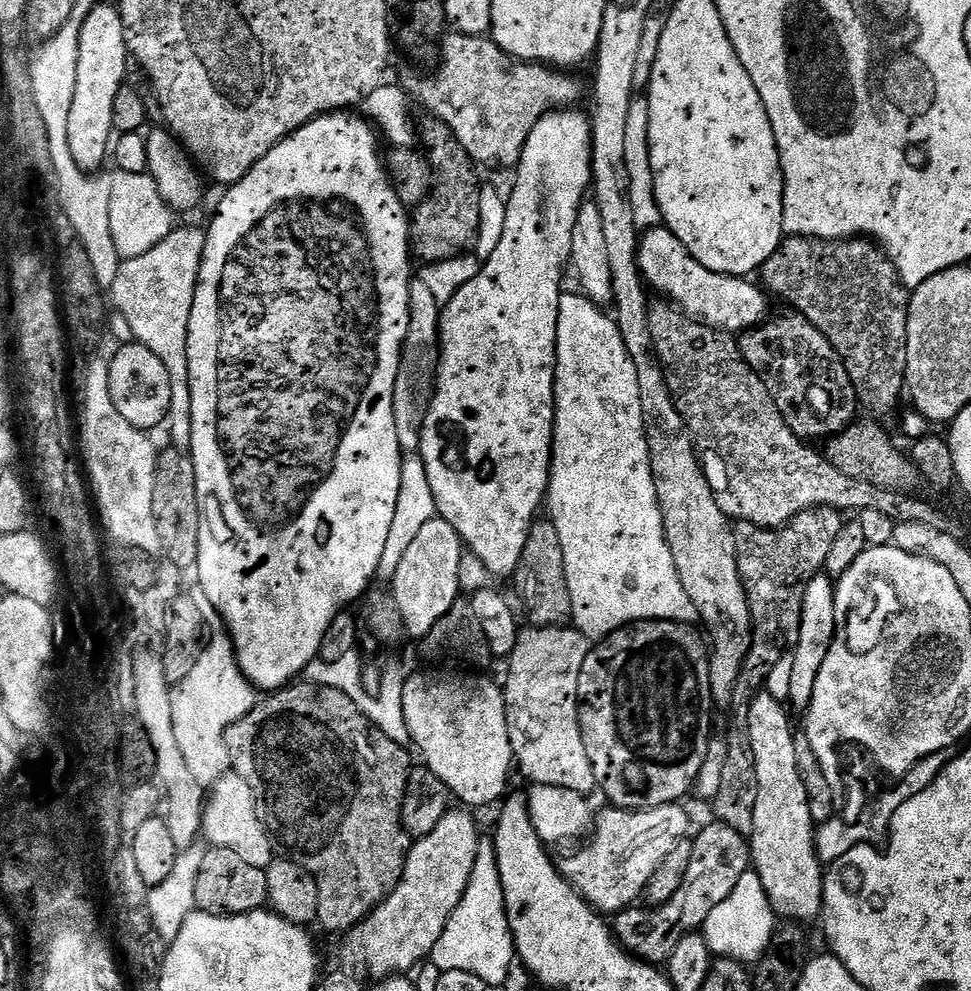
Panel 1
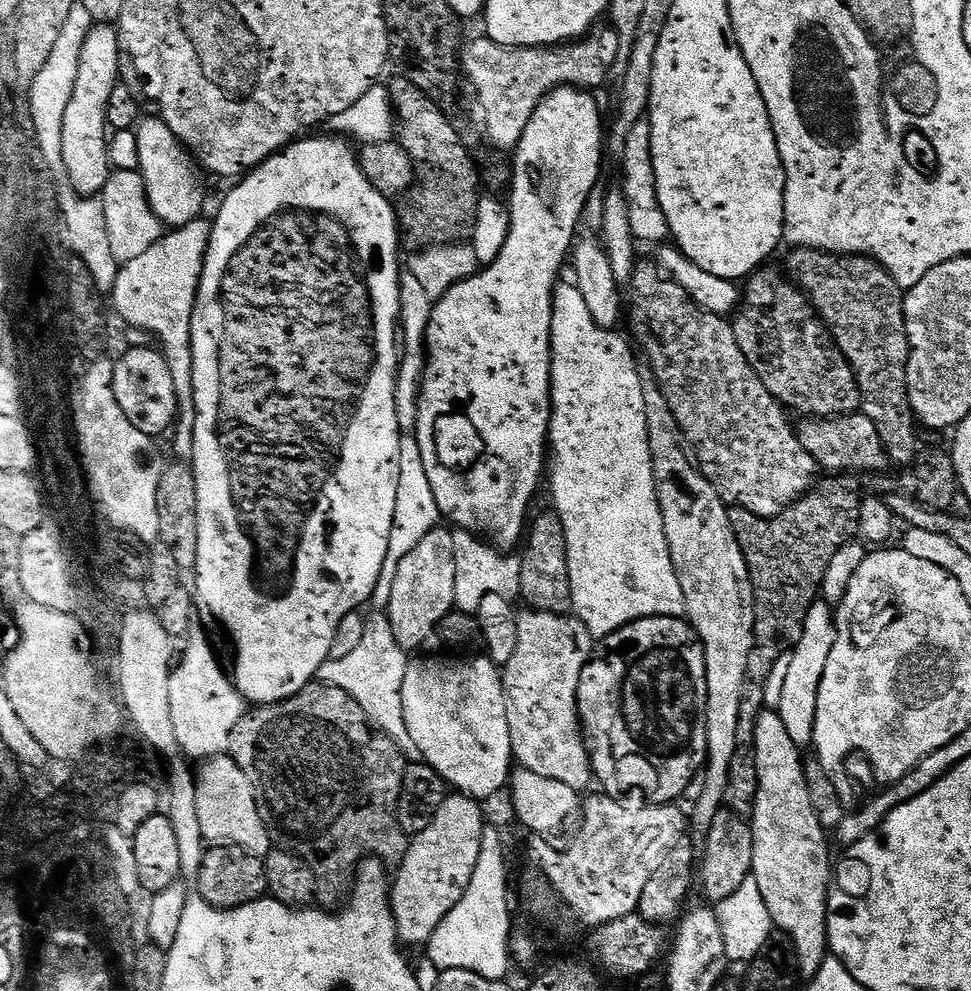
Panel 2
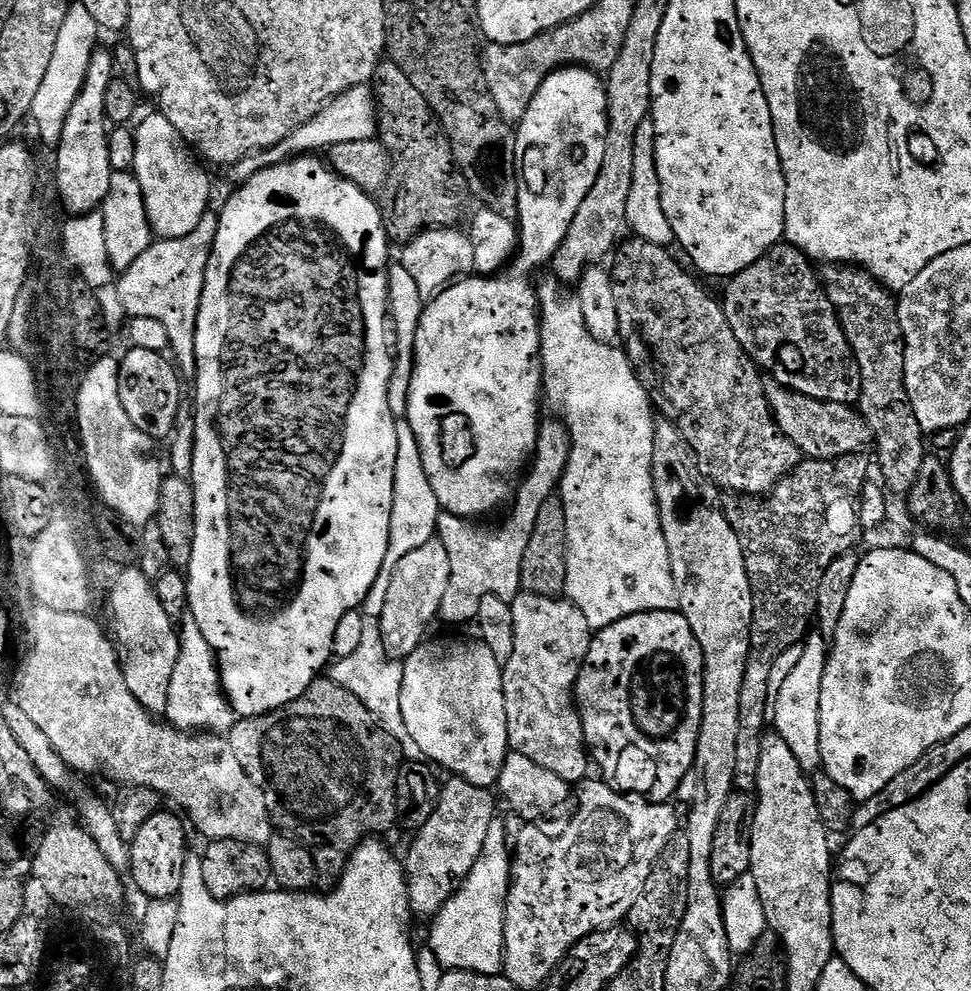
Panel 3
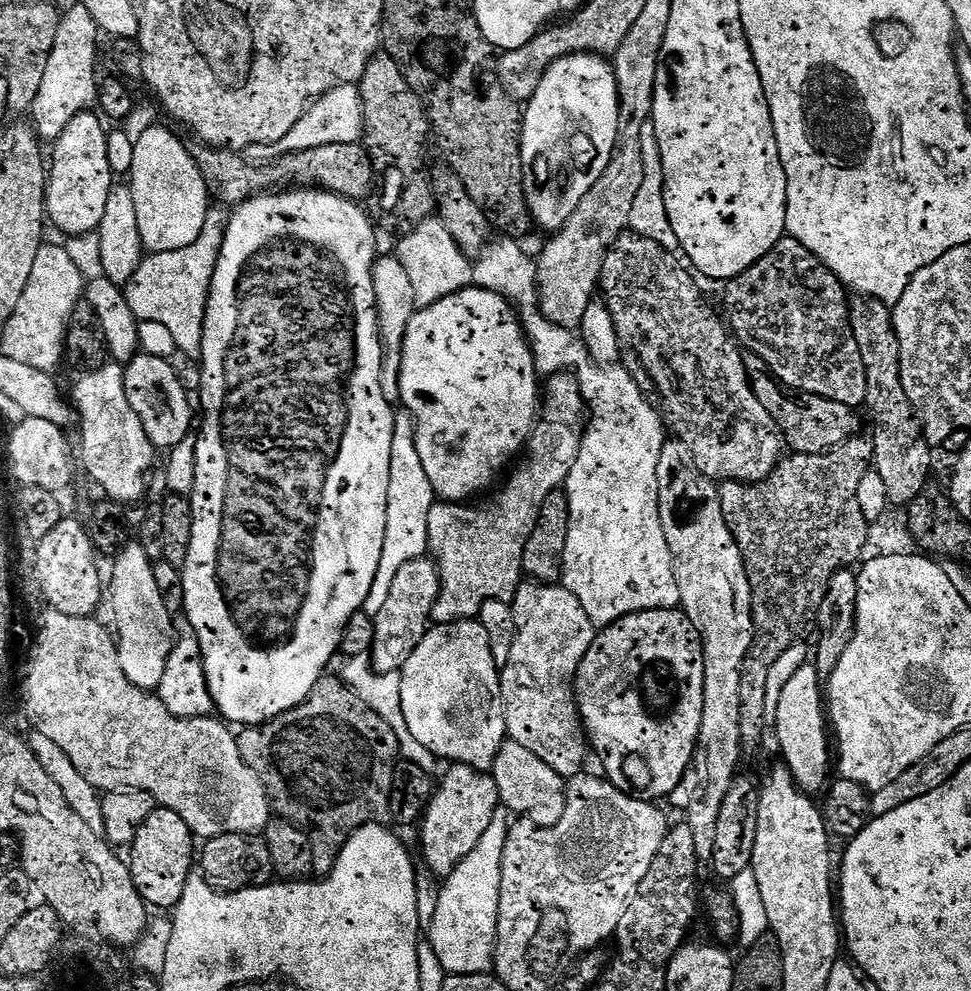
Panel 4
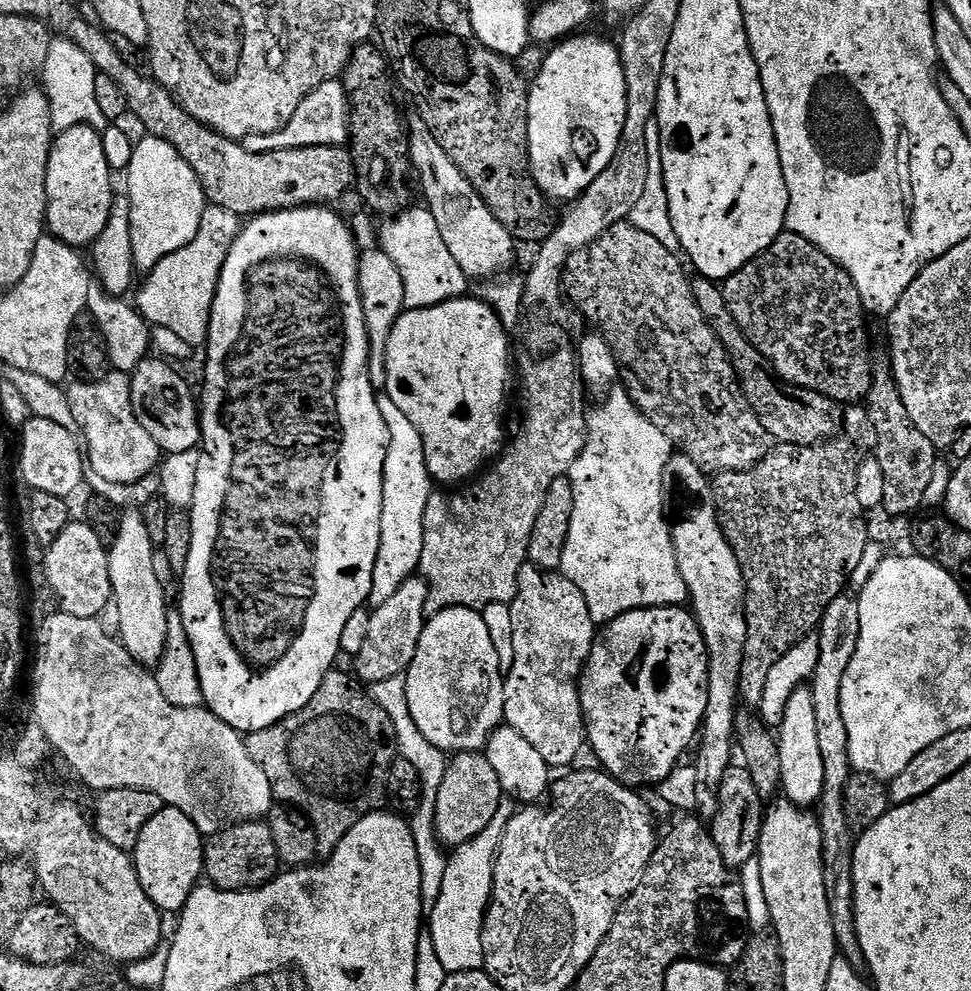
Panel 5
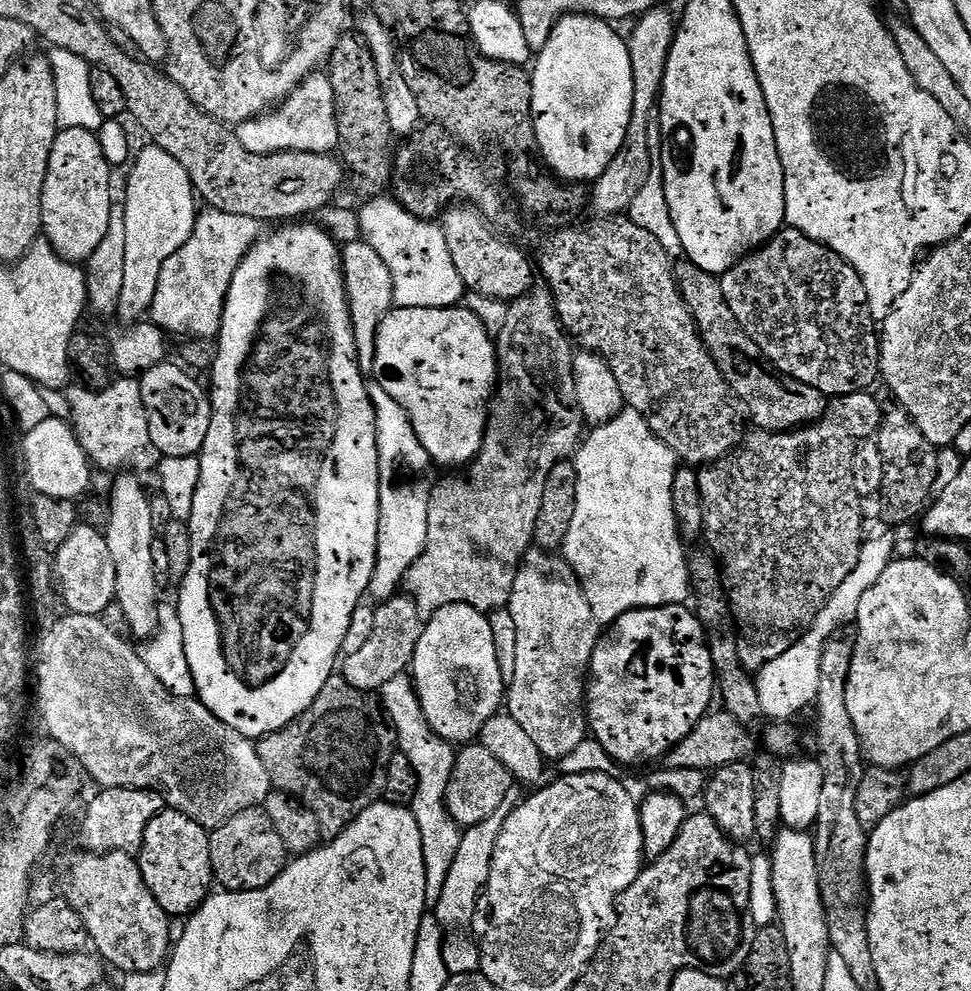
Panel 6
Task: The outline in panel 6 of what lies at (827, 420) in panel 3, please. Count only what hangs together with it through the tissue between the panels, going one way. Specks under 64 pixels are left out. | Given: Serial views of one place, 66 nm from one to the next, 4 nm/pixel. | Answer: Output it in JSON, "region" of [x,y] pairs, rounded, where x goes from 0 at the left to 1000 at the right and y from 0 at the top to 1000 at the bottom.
{"region":[[[711,264],[700,265],[694,270],[700,299],[715,321],[717,333],[727,353],[735,361],[739,373],[744,373],[748,385],[754,388],[757,403],[765,411],[766,408],[770,411],[770,416],[779,427],[778,431],[788,436],[814,436],[825,430],[839,428],[849,419],[849,399],[838,394],[838,390],[830,390],[830,385],[822,385],[822,381],[797,377],[797,372],[788,363],[785,353],[781,353],[779,346],[760,329],[756,313],[748,309],[748,297],[744,297],[740,282]]]}

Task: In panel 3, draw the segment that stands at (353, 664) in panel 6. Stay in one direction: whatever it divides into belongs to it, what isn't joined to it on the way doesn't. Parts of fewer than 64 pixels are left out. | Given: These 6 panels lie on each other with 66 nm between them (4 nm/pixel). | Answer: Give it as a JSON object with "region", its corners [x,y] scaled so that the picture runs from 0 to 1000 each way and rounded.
{"region":[[[452,543],[439,547],[439,551],[430,551],[430,555],[410,567],[402,582],[402,596],[390,625],[393,652],[398,652],[403,666],[417,667],[438,649],[441,633],[450,629],[455,603],[459,603],[459,591],[463,591],[463,559],[459,559],[459,551],[455,551]]]}

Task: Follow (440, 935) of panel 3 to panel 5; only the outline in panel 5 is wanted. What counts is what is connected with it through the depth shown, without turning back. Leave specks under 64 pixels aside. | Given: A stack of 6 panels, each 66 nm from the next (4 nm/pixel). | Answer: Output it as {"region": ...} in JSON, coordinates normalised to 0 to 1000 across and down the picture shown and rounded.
{"region":[[[526,805],[516,807],[511,812],[509,825],[505,825],[501,838],[484,846],[484,850],[472,854],[461,864],[459,886],[455,886],[455,902],[451,902],[451,914],[447,914],[447,918],[443,921],[439,936],[445,941],[447,960],[451,962],[451,968],[455,970],[455,975],[463,983],[492,981],[498,976],[496,934],[498,933],[498,921],[503,919],[503,912],[507,908],[511,863],[515,857],[517,842],[525,825],[532,818],[531,807]]]}

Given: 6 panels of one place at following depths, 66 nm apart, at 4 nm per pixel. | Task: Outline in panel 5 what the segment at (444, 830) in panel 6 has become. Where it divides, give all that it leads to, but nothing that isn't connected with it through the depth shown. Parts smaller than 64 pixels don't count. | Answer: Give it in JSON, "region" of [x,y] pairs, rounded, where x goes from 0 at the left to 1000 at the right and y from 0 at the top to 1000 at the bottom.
{"region":[[[407,682],[398,688],[382,691],[381,701],[402,725],[408,742],[408,754],[411,762],[418,769],[425,771],[430,776],[430,785],[435,785],[437,804],[433,812],[422,823],[422,835],[426,842],[426,854],[430,858],[430,875],[435,877],[435,918],[443,922],[447,914],[451,914],[451,902],[455,902],[455,886],[459,886],[461,864],[458,853],[453,851],[449,844],[449,806],[451,793],[455,793],[455,785],[459,781],[462,764],[454,755],[449,755],[439,745],[430,733],[426,733],[426,725],[422,725],[422,712],[418,708],[418,688],[416,682]]]}

